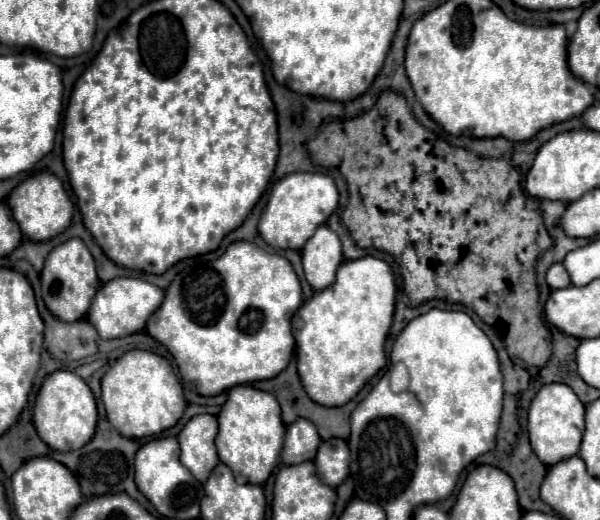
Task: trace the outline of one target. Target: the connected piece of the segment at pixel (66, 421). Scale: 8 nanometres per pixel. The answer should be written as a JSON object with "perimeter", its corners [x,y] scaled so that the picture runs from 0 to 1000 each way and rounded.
{"perimeter":[[[97,712],[77,723],[57,777],[57,796],[53,796],[57,819],[63,838],[97,869],[117,869],[130,865],[140,854],[150,850],[160,812],[163,812],[163,792],[160,792],[160,769],[147,738],[127,723],[123,715],[113,712]]]}

